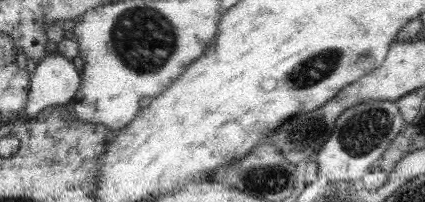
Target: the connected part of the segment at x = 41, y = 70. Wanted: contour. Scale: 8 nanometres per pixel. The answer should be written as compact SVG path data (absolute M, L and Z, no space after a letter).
M49 54L36 65L31 75L31 93L24 116L35 118L49 107L67 105L80 91L83 82L81 71L66 56Z

